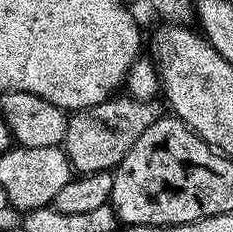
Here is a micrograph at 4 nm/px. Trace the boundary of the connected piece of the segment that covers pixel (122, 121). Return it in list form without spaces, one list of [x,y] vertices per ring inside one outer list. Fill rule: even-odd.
[[[129,95],[118,96],[111,96],[92,107],[69,114],[64,148],[75,174],[113,170],[124,159],[124,155],[128,155],[132,143],[136,143],[136,139],[140,139],[140,135],[144,135],[144,131],[148,131],[148,127],[158,120],[160,110],[157,100],[137,101]]]

